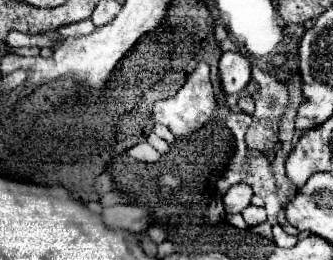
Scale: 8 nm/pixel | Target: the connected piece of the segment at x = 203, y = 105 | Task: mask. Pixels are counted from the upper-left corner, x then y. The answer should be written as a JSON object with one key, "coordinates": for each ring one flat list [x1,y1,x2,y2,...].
{"coordinates":[[199,62,175,98,161,100,153,106,153,120,165,124,177,136,191,134,209,120,215,106,209,64]]}

